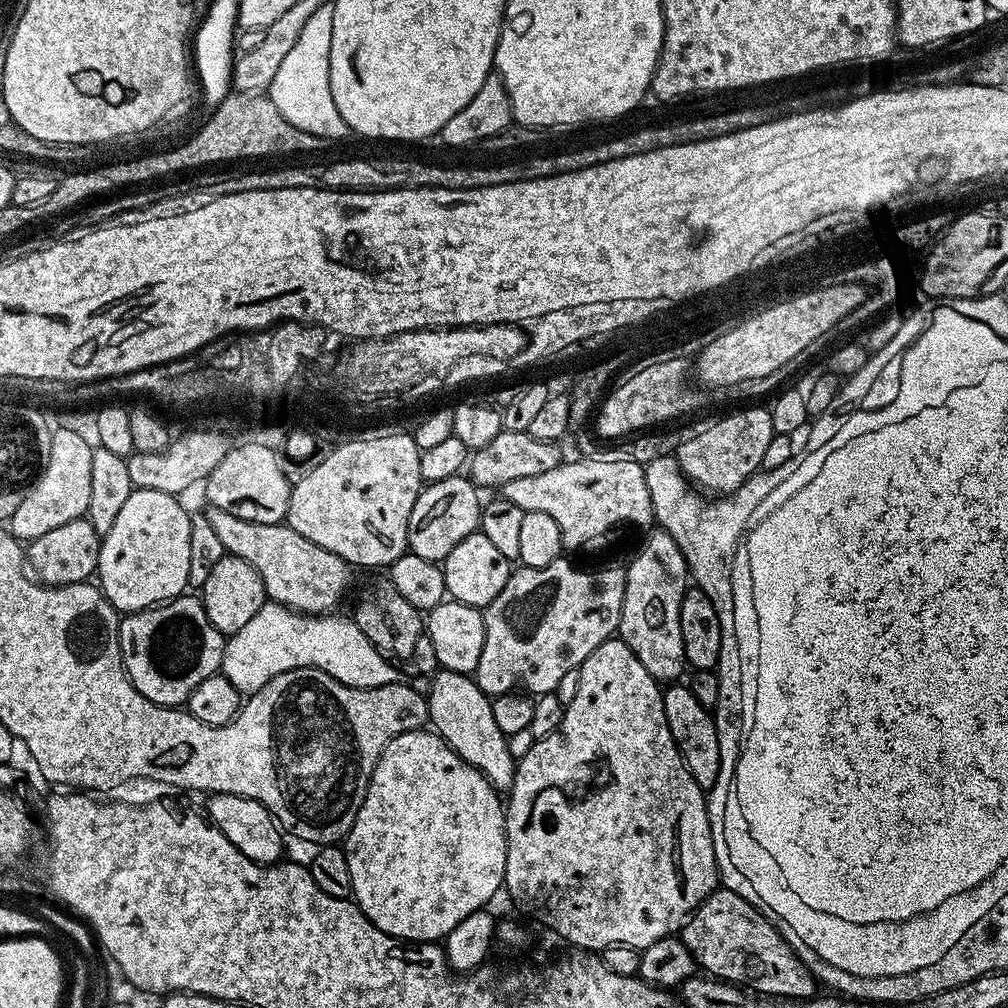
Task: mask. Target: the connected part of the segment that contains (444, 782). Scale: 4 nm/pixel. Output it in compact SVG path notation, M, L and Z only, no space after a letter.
M417 730L403 732L393 738L384 747L384 752L376 764L374 774L368 783L366 798L354 818L354 826L350 826L348 835L342 841L346 854L346 866L350 866L350 882L352 883L352 896L358 905L370 918L378 930L396 936L405 942L440 942L445 936L470 914L481 911L496 896L496 891L504 888L504 875L506 874L506 850L508 838L504 835L504 814L506 808L502 803L502 796L493 788L485 776L474 766L467 764L460 755L454 751L444 739L432 730Z

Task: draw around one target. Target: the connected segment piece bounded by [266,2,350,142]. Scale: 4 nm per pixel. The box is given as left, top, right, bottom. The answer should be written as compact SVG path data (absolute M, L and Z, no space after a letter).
M326 2L310 14L306 26L298 34L294 48L282 61L278 74L274 74L274 82L268 87L266 95L278 106L278 114L286 118L290 126L302 130L306 134L319 136L321 141L340 140L349 135L348 123L338 114L338 106L334 106L334 94L330 94L330 38L334 34L334 6Z

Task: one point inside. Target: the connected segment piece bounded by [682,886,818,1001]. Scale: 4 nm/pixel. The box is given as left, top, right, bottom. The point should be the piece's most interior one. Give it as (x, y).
(730, 939)

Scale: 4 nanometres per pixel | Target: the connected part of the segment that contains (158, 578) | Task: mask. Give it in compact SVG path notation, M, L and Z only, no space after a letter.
M133 488L122 510L118 510L114 526L102 537L96 567L98 587L117 612L154 608L188 588L192 516L178 501L162 490Z

